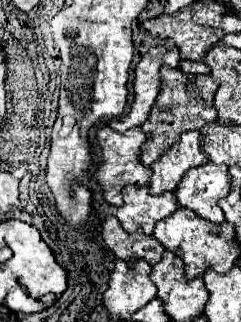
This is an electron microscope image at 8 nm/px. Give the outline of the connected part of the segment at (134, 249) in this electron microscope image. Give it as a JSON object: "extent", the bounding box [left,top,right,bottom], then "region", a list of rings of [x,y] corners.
{"extent":[102,216,164,266],"region":[[[108,216],[104,220],[102,240],[116,258],[122,258],[126,262],[146,260],[150,266],[154,266],[164,254],[164,246],[154,236],[146,236],[144,232],[138,234],[124,232],[116,216]]]}

